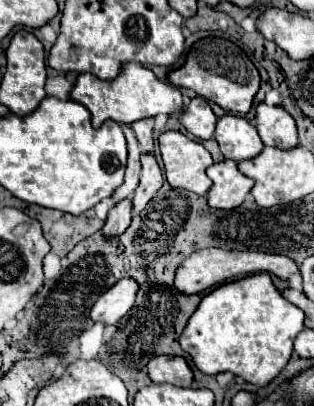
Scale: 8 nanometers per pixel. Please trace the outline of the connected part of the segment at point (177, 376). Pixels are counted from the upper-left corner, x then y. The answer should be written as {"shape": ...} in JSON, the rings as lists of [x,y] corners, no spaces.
{"shape":[[[155,356],[147,364],[149,378],[153,382],[167,382],[189,388],[193,382],[193,370],[183,356]]]}

